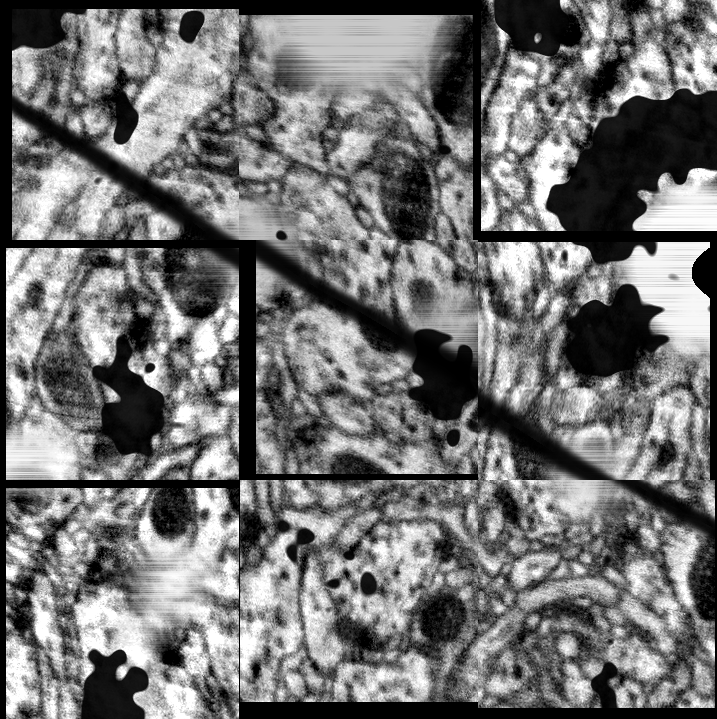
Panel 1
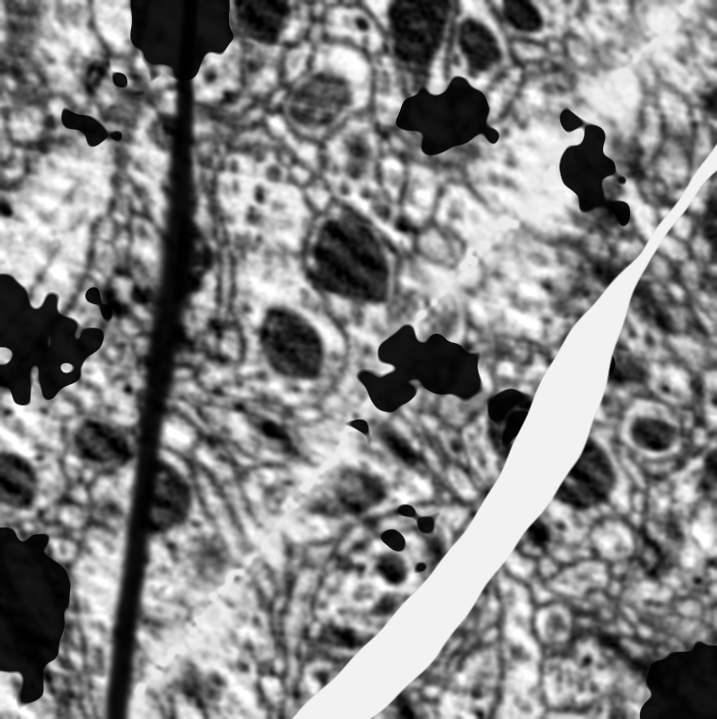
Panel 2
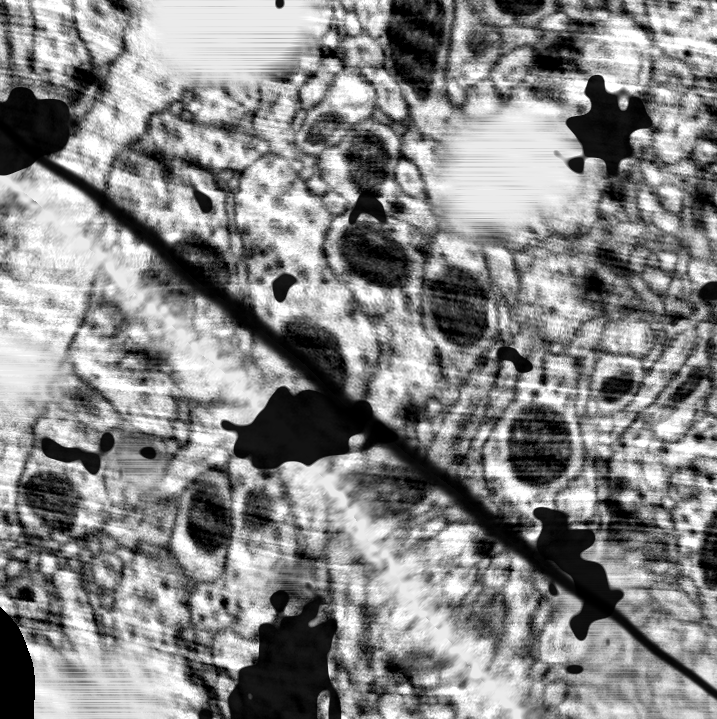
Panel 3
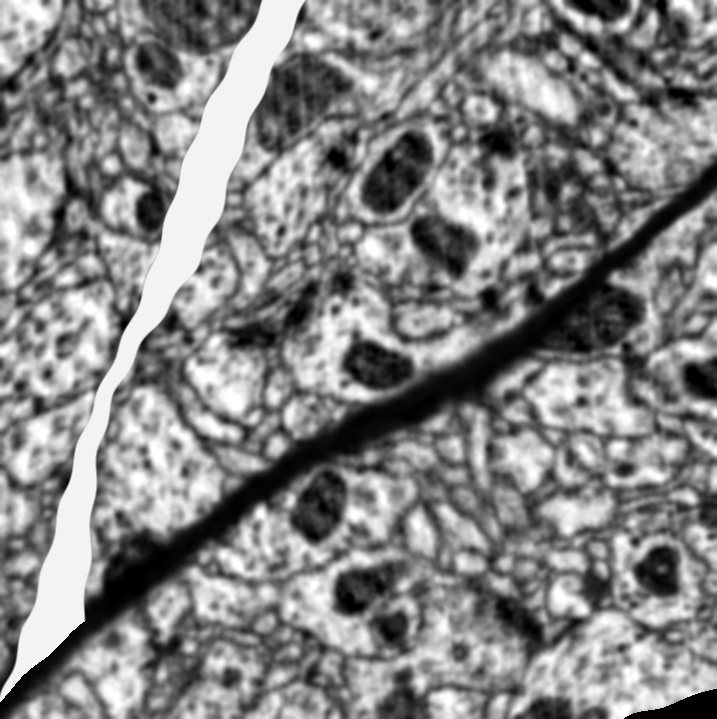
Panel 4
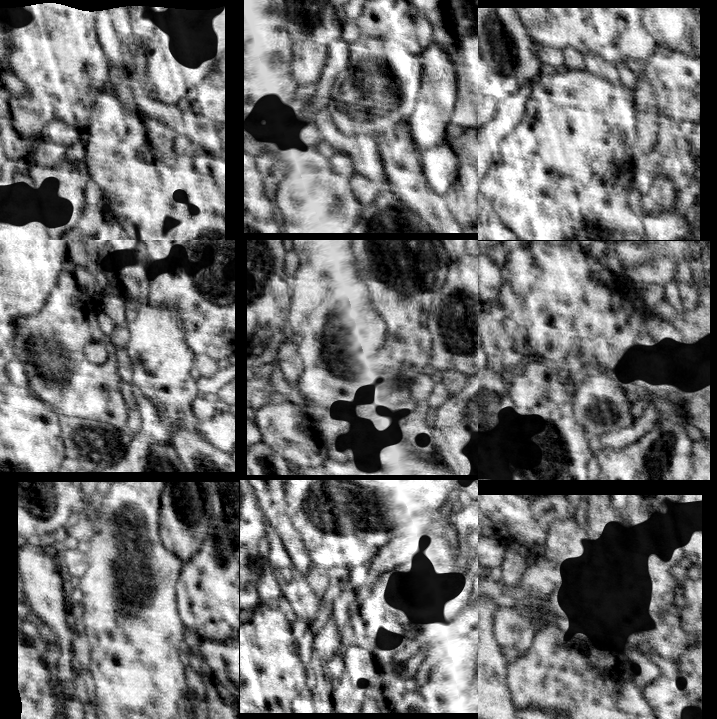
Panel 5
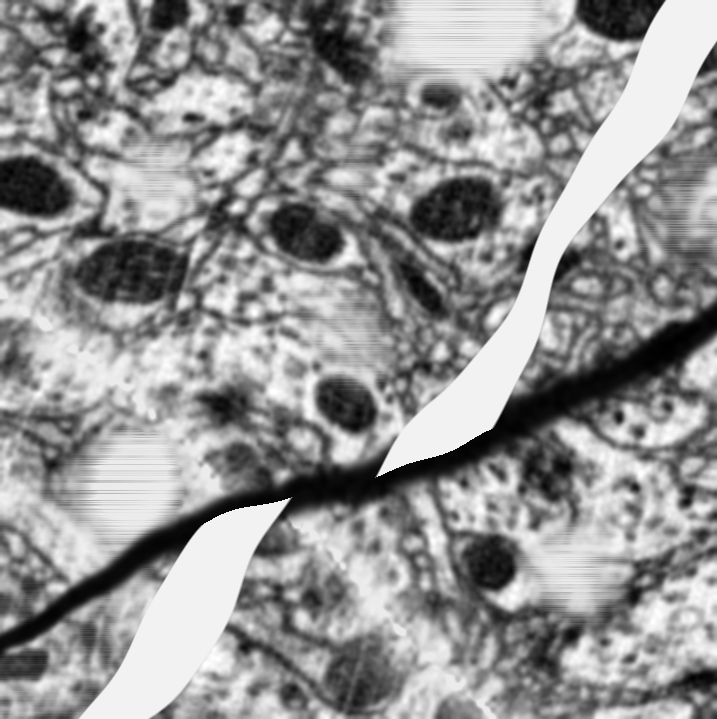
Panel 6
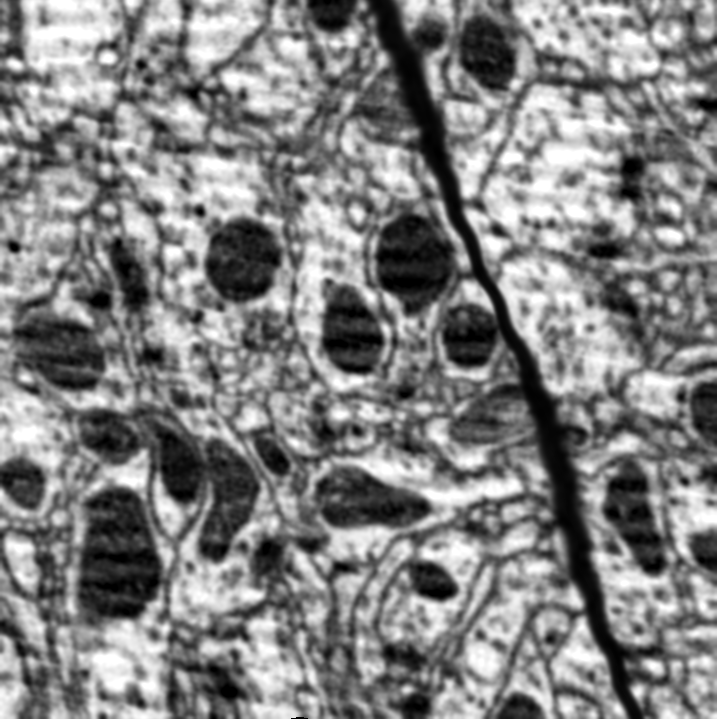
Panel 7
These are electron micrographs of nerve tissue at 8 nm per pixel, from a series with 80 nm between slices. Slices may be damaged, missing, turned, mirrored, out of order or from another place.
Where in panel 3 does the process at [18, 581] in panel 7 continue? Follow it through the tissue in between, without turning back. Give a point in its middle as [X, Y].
[79, 623]

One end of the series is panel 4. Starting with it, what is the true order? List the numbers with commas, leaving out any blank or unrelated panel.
4, 6, 1, 3, 2, 5, 7

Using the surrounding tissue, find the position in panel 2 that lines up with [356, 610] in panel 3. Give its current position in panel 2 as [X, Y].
[293, 580]

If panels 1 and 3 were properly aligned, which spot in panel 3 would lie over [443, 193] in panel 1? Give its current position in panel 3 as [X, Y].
[405, 146]

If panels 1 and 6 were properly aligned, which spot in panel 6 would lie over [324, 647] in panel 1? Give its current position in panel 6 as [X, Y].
[659, 423]

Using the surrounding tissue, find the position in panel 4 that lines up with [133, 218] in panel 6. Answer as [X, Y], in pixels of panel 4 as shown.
[587, 378]

